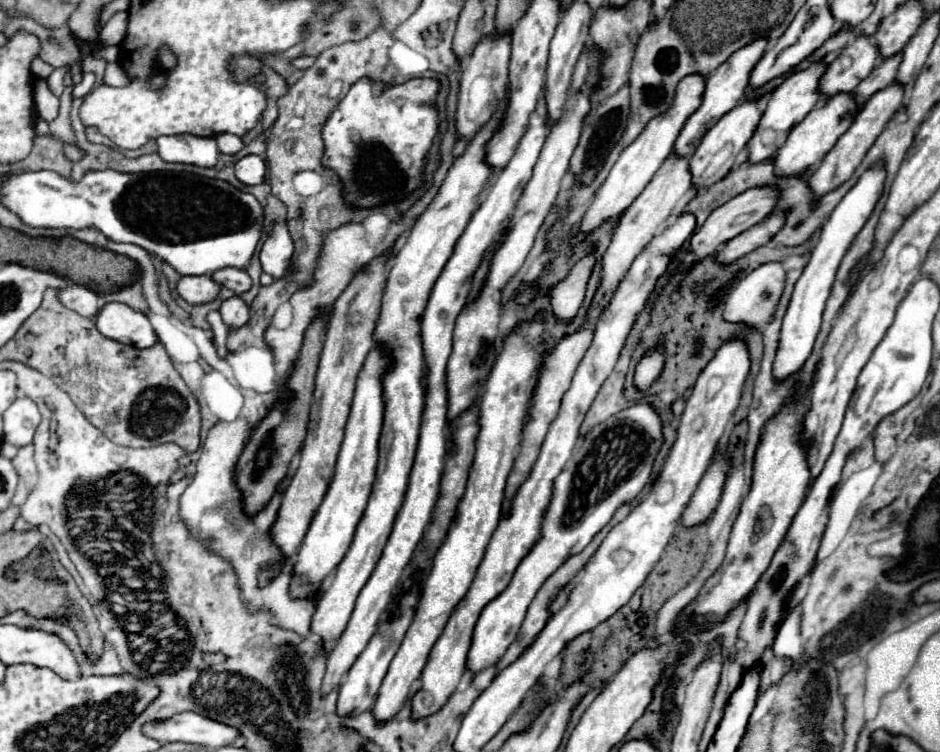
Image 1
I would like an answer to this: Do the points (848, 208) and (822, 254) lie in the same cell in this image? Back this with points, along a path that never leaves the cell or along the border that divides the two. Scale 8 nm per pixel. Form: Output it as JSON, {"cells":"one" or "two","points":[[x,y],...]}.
{"cells":"one","points":[[836,231]]}

